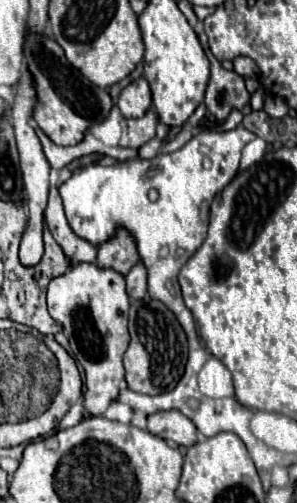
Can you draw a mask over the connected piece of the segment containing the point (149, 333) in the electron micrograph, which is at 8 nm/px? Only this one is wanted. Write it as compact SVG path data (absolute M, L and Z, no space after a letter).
M132 300L130 302L130 346L124 352L128 388L140 394L162 394L172 390L184 374L186 356L188 356L188 342L176 316L156 300L146 300L146 302Z

